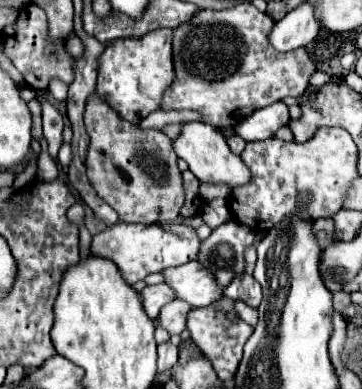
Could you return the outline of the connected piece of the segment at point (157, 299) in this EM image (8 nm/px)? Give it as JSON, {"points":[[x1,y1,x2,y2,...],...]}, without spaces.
{"points":[[161,283,161,285,147,285,143,291,143,305,145,305,145,313,157,321,161,307,165,307,169,301,173,301,177,295,173,293,173,289,169,289,169,285]]}

